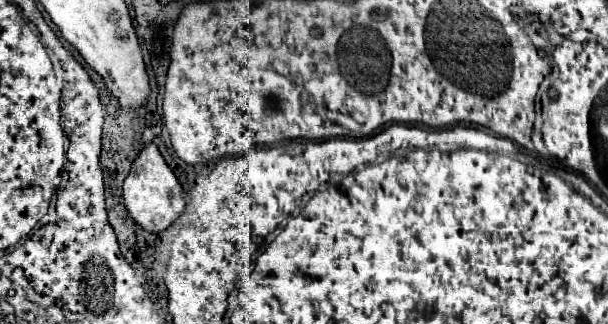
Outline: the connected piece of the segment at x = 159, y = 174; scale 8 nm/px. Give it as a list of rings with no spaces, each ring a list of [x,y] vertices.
[[[151,143],[147,145],[139,157],[135,159],[129,177],[123,185],[123,201],[129,209],[133,221],[141,225],[149,233],[161,233],[165,231],[183,211],[185,211],[185,199],[183,199],[183,187],[161,157],[159,149]]]

